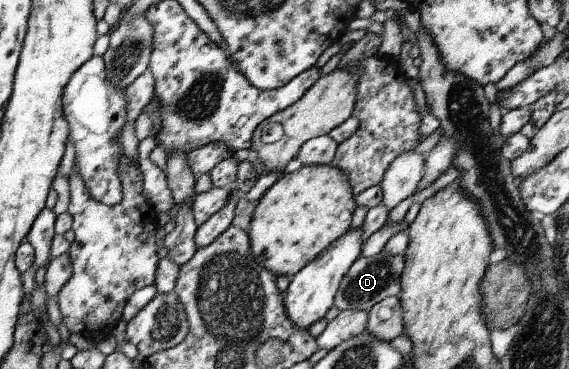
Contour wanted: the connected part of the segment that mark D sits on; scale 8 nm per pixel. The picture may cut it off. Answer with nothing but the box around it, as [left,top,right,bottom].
[335,250,405,311]

